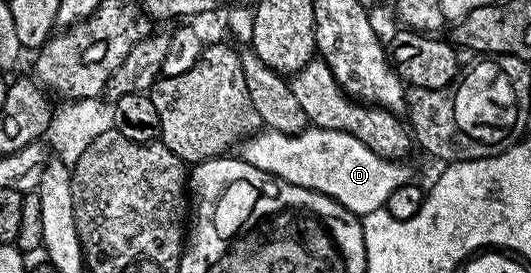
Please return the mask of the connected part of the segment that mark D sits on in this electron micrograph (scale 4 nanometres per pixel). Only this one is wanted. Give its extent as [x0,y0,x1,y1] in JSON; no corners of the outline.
[239,128,411,216]

